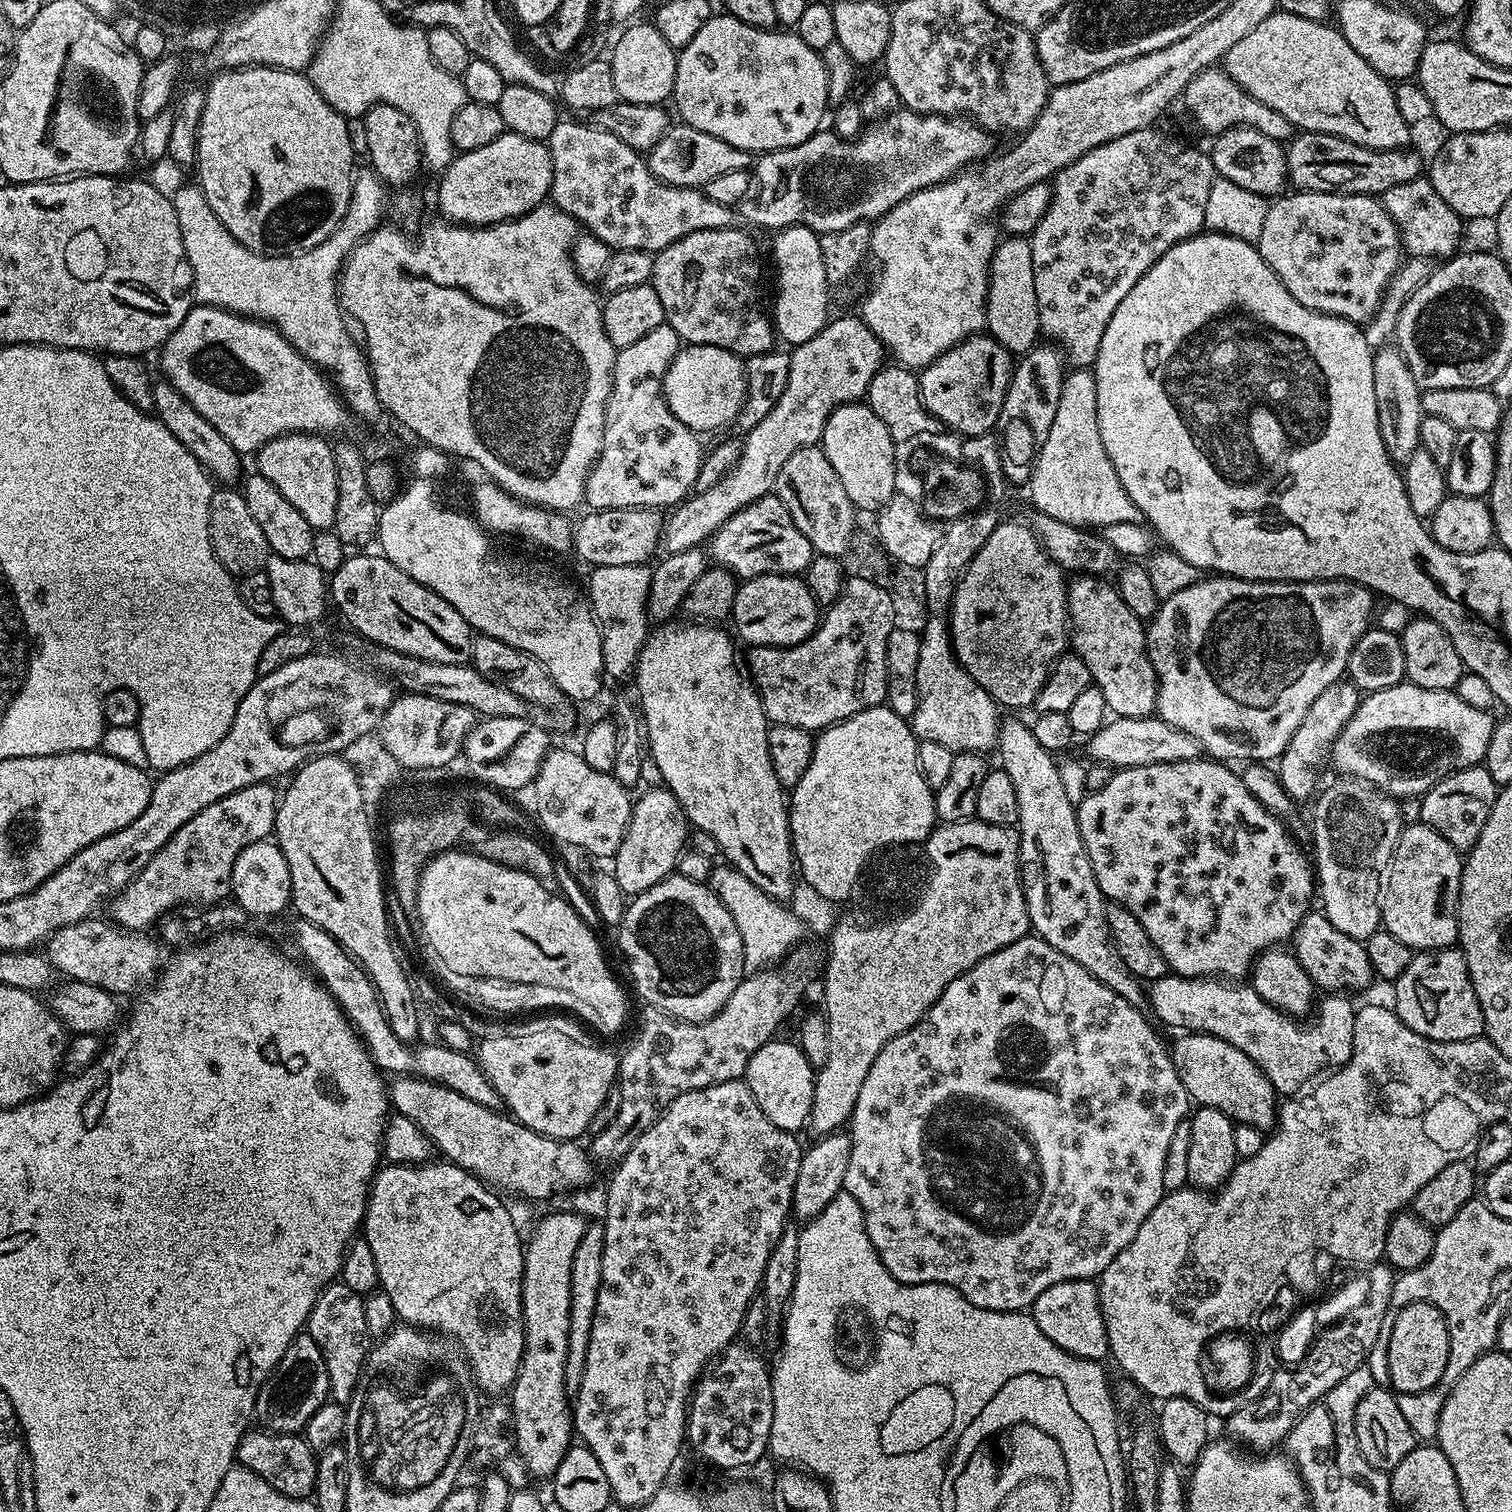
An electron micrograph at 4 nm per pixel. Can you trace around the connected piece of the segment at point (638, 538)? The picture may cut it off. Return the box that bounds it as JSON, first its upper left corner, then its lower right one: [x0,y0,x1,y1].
[571,508,664,569]

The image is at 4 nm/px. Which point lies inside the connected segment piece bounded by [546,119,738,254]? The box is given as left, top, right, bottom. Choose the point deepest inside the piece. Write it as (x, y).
(606, 186)

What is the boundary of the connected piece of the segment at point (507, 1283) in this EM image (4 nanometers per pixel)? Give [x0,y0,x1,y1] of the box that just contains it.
[362,1162,524,1393]

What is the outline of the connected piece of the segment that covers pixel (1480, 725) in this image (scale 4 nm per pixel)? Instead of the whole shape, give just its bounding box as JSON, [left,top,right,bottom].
[1330,682,1494,798]

